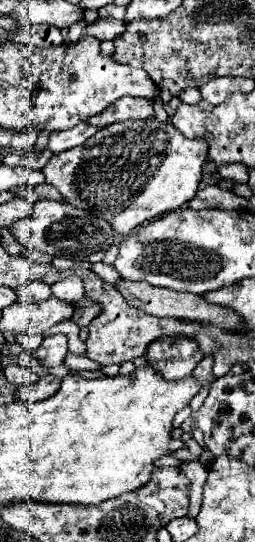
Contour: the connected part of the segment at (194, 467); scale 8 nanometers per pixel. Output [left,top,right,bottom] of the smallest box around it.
[178,461,208,517]

